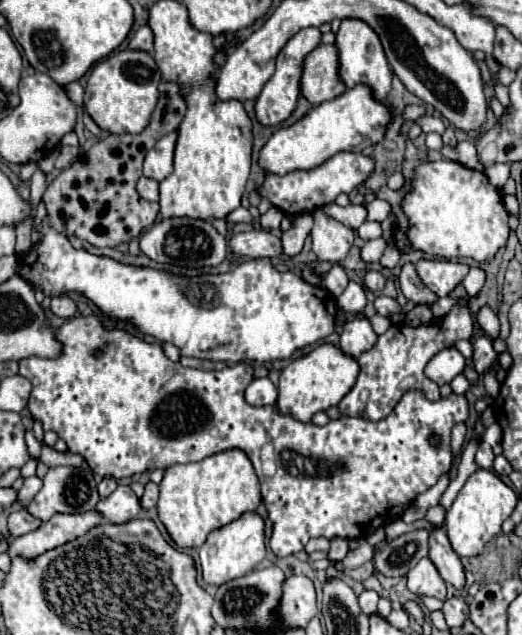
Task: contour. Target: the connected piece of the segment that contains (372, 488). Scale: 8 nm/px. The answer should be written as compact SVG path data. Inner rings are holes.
M93 313L69 319L57 329L57 339L63 343L63 353L57 359L29 357L19 361L19 375L33 385L27 407L31 415L43 423L45 431L53 429L65 439L69 451L79 453L95 475L113 479L129 479L145 469L169 469L177 463L201 461L219 451L241 449L257 471L267 519L273 523L269 547L277 557L303 551L311 537L365 539L373 529L399 519L417 495L427 491L449 471L451 429L469 415L469 405L463 395L451 393L445 399L429 401L421 391L407 391L393 413L381 421L343 415L319 427L281 415L277 405L247 405L243 393L253 381L253 367L249 363L229 365L221 371L181 367L165 355L159 343L147 343L127 329L107 329ZM97 349L103 349L101 357L93 355ZM431 433L441 435L441 447L435 449L429 445ZM265 443L275 447L277 471L273 477L265 477L261 471L259 451Z

